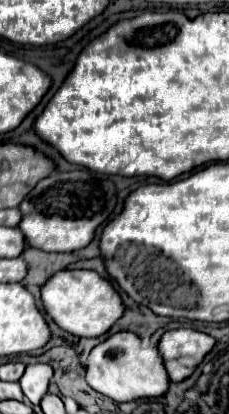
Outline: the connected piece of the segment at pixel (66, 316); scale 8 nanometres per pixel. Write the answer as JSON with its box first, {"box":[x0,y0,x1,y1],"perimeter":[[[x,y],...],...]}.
{"box":[40,270,124,338],"perimeter":[[[62,270],[50,276],[50,280],[40,288],[40,300],[46,314],[66,332],[74,336],[96,338],[102,336],[124,312],[120,294],[112,284],[100,278],[92,270]]]}

